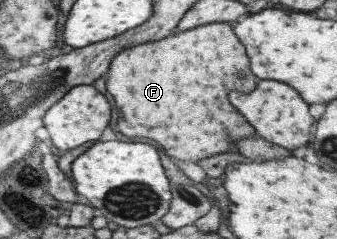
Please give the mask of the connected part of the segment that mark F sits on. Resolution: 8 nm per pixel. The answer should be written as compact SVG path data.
M211 22L197 27L193 27L185 31L177 31L175 35L169 34L167 37L163 37L153 42L145 42L127 49L123 49L120 53L117 53L111 62L109 63L105 81L107 92L113 96L115 102L115 108L117 109L117 126L116 129L125 137L147 137L157 141L167 156L178 159L179 161L197 161L204 157L209 157L215 154L221 154L221 152L229 152L229 149L233 149L233 141L237 141L239 137L247 137L247 135L253 135L253 129L241 119L241 115L233 109L233 105L227 101L227 93L229 91L243 91L243 93L249 93L253 91L257 79L251 75L249 71L249 61L243 53L242 43L237 39L237 36L233 33L233 24L230 22Z

